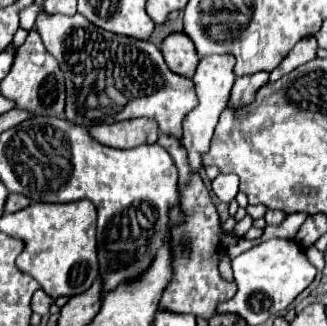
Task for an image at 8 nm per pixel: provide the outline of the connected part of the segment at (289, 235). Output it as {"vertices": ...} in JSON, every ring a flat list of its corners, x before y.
{"vertices":[[303,212,287,215,287,219,285,219,279,227,265,227,265,231,263,231,263,235,261,235,259,239,249,241,249,247,257,245,257,243,263,243,263,241,269,241,269,239,275,239,275,237,281,237,281,239,294,239,301,223,305,221,307,216,308,215]]}

